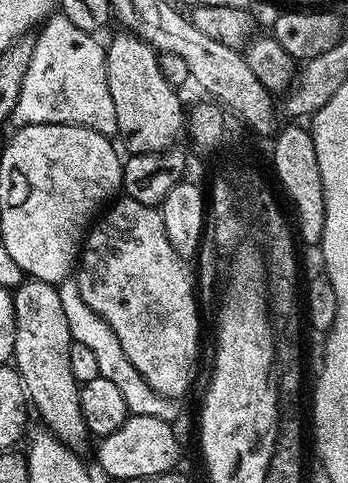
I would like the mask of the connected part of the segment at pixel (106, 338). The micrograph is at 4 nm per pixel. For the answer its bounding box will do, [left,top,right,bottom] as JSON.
[58,277,176,420]

